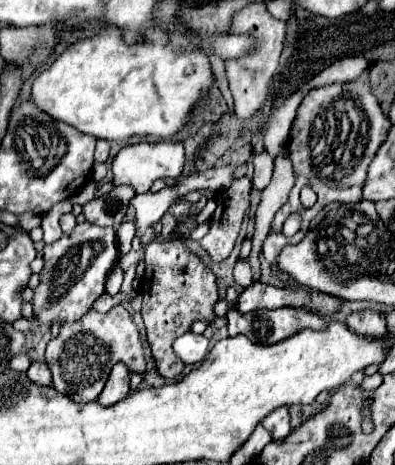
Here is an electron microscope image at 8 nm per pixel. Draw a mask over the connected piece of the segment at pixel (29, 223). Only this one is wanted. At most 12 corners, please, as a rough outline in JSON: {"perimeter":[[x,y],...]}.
{"perimeter":[[33,213],[18,216],[20,229],[27,234],[41,224]]}

